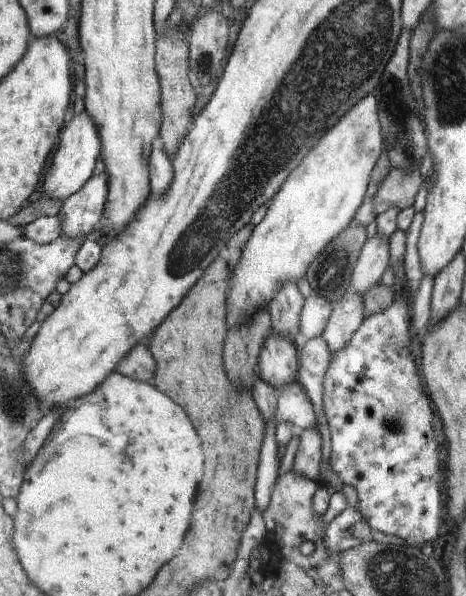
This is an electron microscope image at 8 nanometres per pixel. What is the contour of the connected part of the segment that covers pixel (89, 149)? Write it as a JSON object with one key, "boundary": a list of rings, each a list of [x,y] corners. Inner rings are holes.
{"boundary":[[[84,110],[82,115],[75,114],[73,120],[62,130],[60,146],[54,154],[52,167],[43,184],[42,196],[55,201],[65,201],[72,197],[92,178],[98,156],[101,156],[100,130],[92,116]]]}

